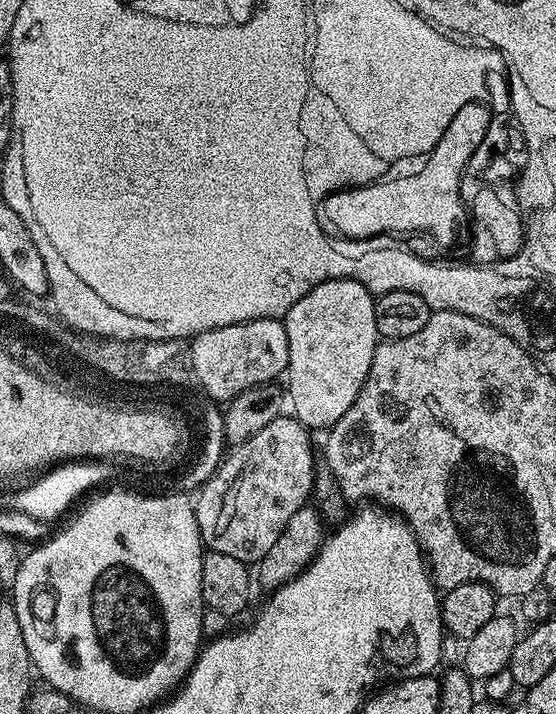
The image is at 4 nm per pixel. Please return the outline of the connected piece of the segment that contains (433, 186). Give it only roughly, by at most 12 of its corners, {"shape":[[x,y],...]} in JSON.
{"shape":[[487,103],[462,106],[428,168],[333,197],[339,237],[425,232],[452,244],[460,183],[485,143]]}

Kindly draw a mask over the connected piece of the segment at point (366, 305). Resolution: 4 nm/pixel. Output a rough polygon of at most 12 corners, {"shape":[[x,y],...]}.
{"shape":[[314,286],[283,316],[286,396],[309,430],[354,406],[374,362],[376,302]]}

